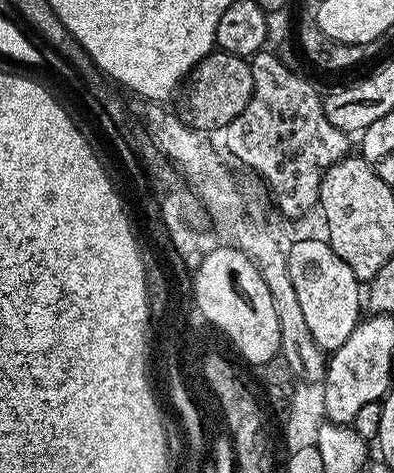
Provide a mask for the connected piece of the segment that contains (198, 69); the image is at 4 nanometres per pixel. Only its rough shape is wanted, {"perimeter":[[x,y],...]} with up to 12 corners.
{"perimeter":[[214,51],[189,73],[175,112],[221,131],[252,90],[249,61]]}

